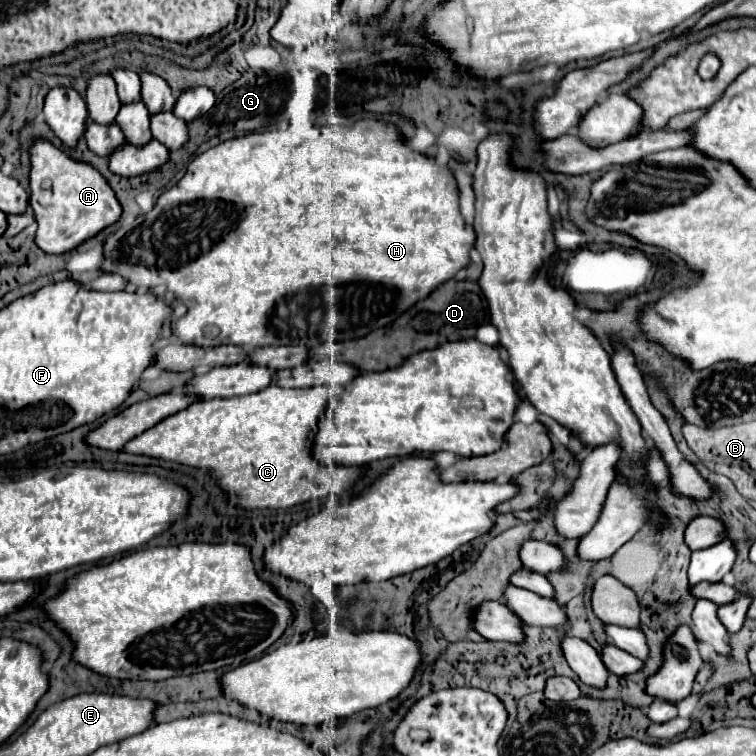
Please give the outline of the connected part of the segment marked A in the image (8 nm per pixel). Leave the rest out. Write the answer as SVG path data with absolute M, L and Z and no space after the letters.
M46 139L36 141L30 155L30 205L36 213L36 243L42 251L54 255L68 253L120 219L122 205L116 199L116 193L92 165L70 159Z

